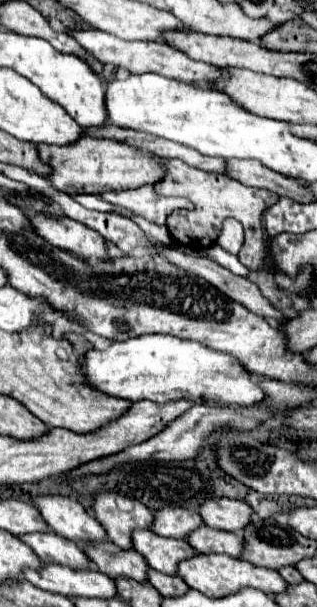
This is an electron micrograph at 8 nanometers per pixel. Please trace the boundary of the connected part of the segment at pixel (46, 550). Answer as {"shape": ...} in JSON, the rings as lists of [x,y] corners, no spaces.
{"shape":[[[32,532],[32,534],[22,534],[18,538],[26,542],[42,562],[64,564],[76,570],[92,568],[88,556],[80,550],[76,542],[66,540],[54,532]]]}

